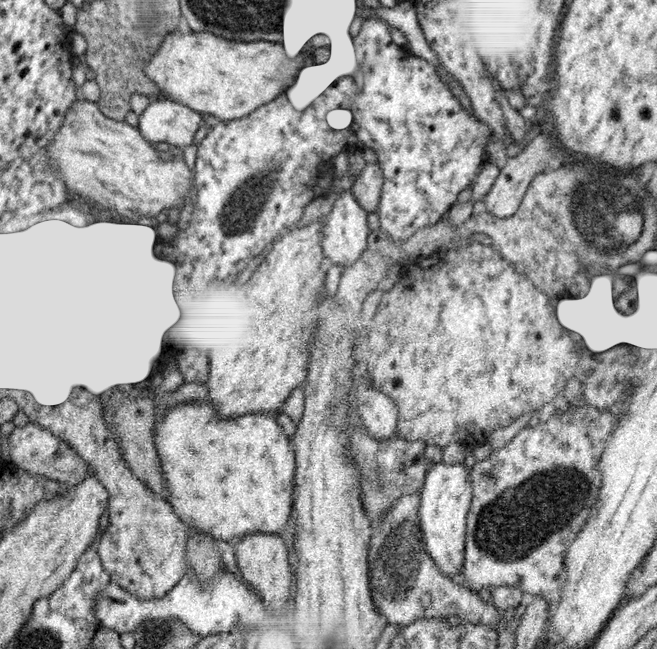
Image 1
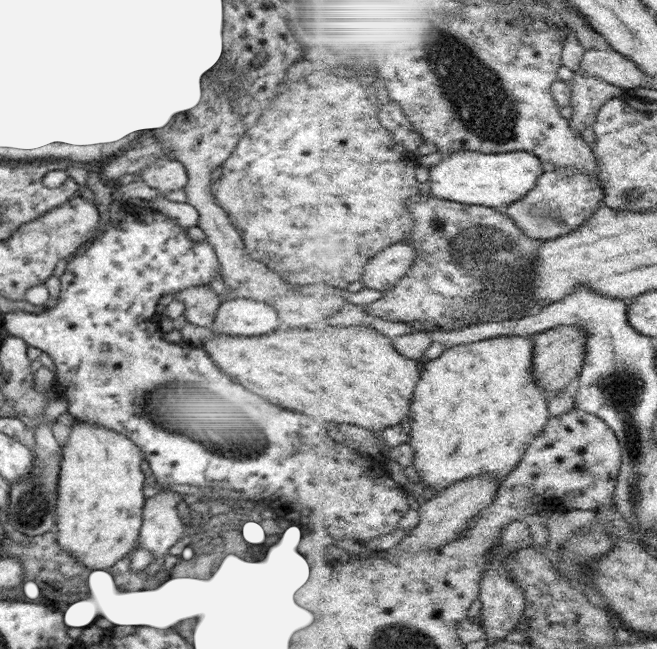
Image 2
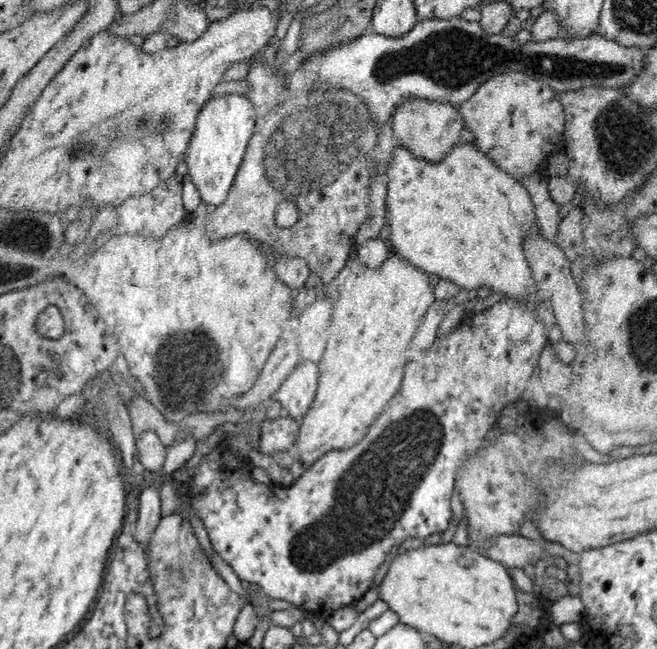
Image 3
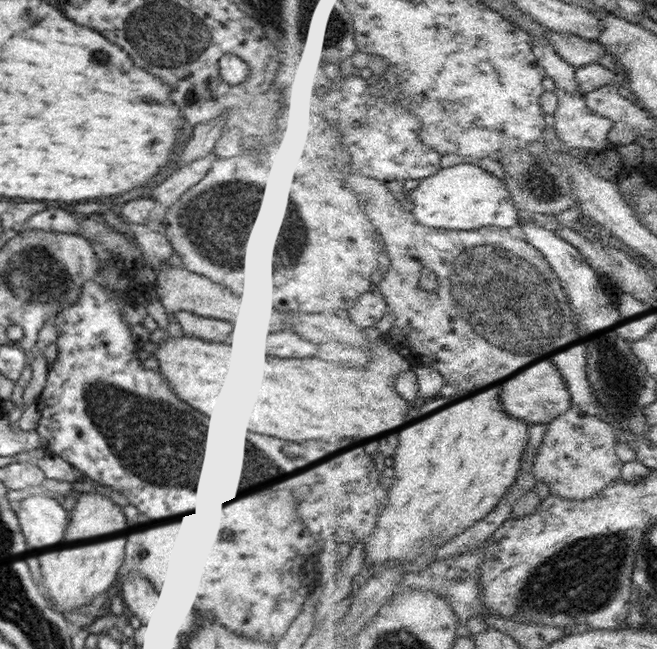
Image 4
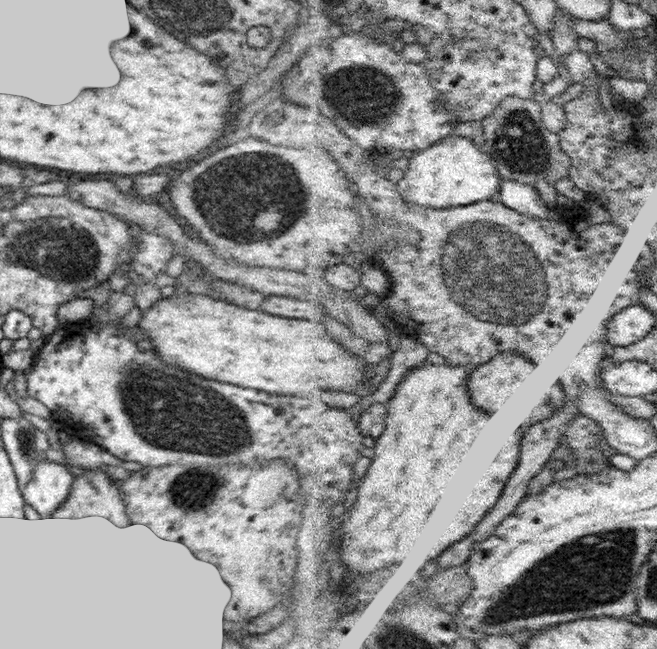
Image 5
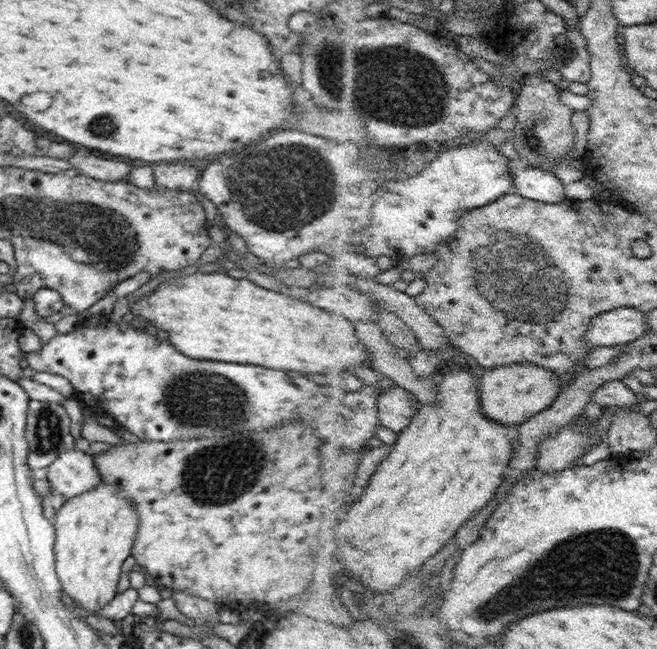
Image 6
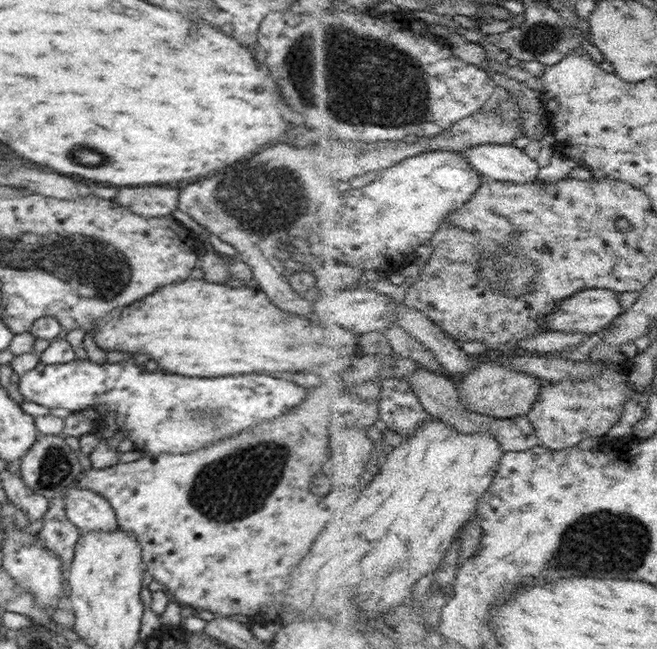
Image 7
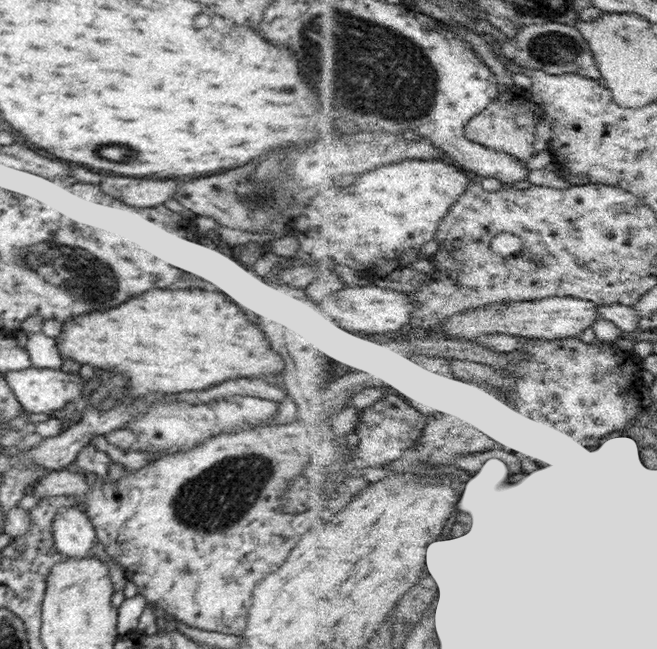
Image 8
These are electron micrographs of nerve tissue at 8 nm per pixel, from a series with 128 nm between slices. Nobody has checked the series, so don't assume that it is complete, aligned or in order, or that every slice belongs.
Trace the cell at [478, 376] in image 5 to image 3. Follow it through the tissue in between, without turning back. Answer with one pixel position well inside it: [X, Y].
[429, 126]

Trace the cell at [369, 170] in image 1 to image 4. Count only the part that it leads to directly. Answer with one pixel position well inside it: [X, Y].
[208, 329]

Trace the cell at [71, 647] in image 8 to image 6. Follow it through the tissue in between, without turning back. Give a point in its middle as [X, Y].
[94, 532]

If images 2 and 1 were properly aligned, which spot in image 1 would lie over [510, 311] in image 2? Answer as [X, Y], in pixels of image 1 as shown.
[308, 505]

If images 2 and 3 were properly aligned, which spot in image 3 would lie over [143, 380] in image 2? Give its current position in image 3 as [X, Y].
[337, 518]

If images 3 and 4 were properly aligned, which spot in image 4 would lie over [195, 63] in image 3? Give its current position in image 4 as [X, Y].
[546, 154]

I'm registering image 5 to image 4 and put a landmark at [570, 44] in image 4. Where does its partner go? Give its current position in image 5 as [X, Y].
[570, 19]

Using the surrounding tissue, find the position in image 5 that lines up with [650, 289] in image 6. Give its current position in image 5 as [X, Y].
[638, 293]

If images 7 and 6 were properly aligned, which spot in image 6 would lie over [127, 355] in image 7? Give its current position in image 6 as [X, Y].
[132, 333]

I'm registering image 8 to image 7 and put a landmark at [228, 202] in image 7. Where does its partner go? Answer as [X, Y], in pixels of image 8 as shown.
[228, 195]

